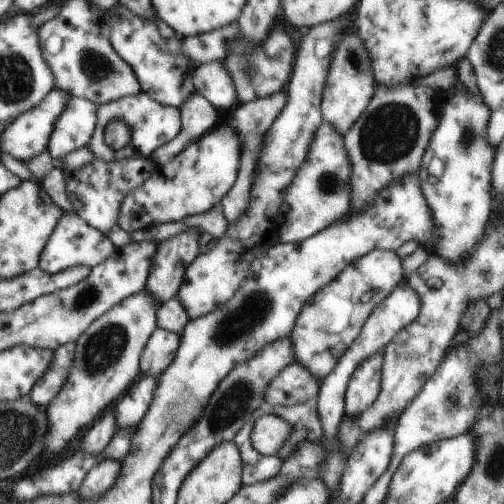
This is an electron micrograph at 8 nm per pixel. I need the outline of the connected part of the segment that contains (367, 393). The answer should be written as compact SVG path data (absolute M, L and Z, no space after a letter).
M378 352L366 358L353 371L345 394L345 416L357 417L374 404L381 390L381 370L384 364L383 352Z

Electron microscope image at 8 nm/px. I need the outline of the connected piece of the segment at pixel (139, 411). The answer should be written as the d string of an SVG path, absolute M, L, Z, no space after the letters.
M141 375L137 381L130 386L130 390L117 400L114 404L114 420L118 428L126 430L130 426L138 426L144 418L154 390L158 384L158 377Z

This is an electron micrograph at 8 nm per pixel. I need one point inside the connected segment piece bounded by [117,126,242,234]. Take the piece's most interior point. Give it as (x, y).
(195, 181)

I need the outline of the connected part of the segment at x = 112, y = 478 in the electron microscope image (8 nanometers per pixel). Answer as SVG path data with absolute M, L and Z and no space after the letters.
M104 460L102 464L90 469L88 478L82 482L80 488L80 498L82 500L96 500L100 496L104 496L110 488L114 486L118 474L120 474L120 464L114 460Z

